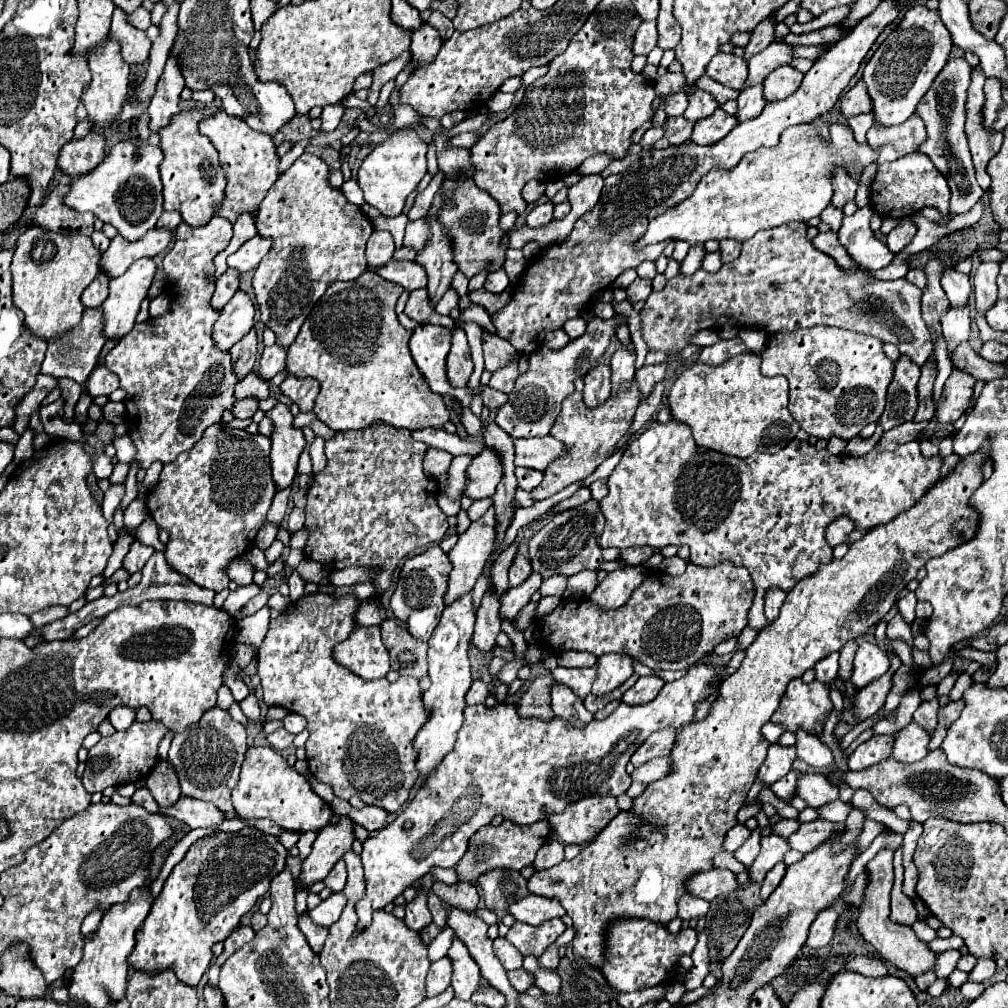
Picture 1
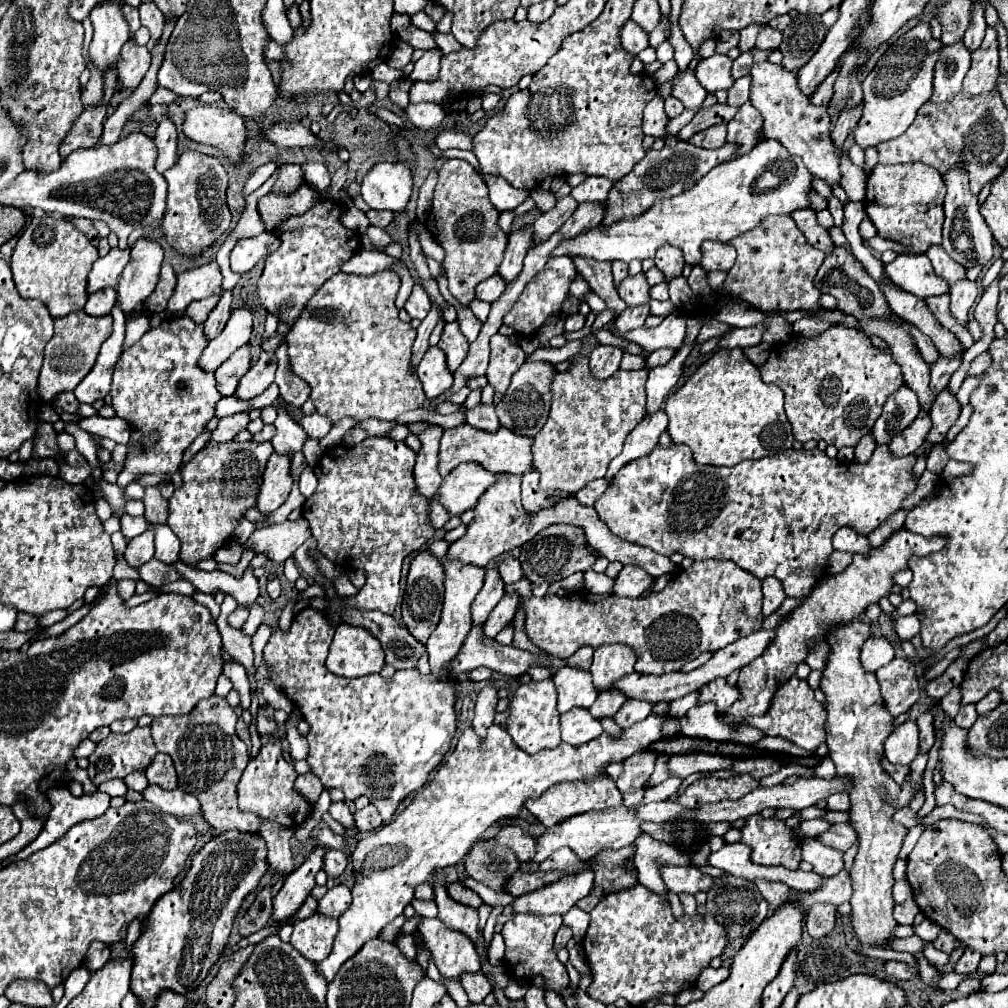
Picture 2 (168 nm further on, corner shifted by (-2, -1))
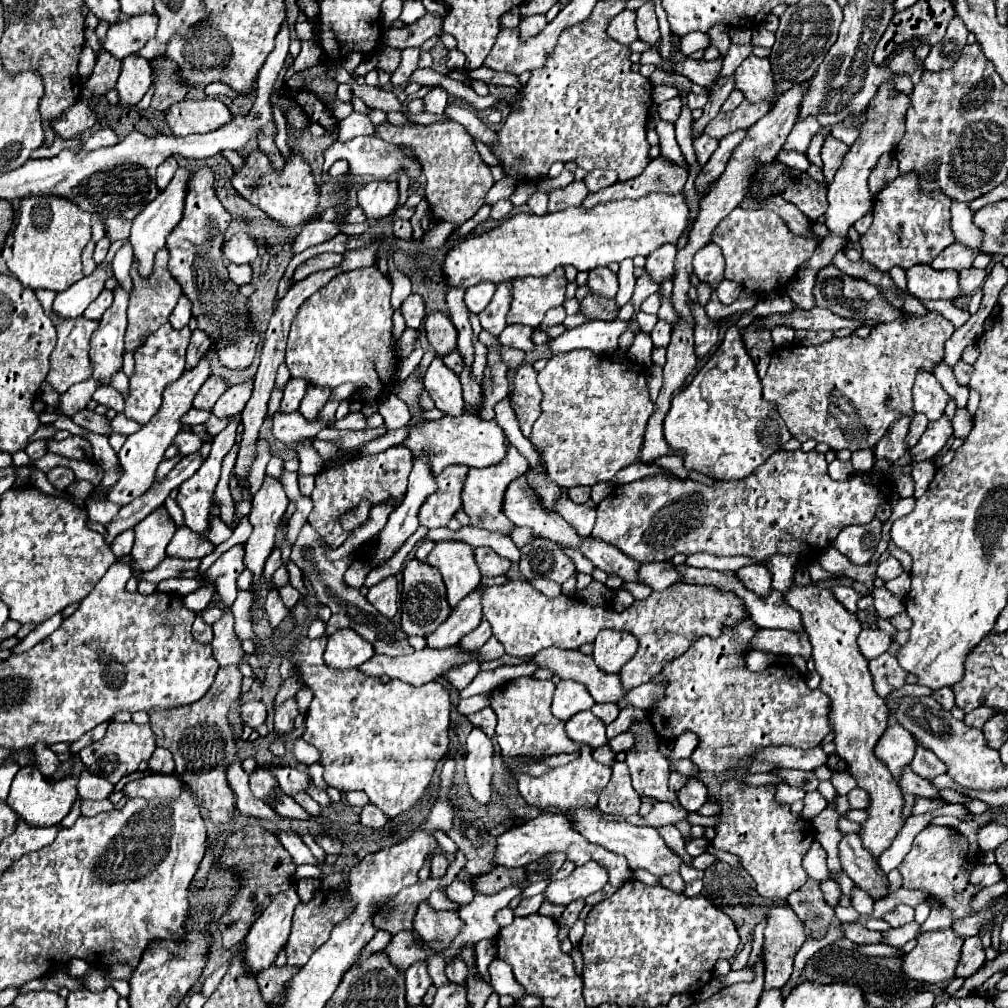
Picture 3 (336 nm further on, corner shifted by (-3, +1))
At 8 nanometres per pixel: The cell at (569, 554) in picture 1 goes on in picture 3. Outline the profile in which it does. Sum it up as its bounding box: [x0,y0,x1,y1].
[520,538,574,584]

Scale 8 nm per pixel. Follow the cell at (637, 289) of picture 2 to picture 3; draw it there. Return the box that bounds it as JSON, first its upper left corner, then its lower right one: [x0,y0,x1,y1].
[586,266,618,298]

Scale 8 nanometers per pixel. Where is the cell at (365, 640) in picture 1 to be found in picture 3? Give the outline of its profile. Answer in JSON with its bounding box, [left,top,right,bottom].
[324,628,374,670]

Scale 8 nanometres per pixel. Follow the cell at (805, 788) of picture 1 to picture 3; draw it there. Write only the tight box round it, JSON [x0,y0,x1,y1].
[848,788,870,810]

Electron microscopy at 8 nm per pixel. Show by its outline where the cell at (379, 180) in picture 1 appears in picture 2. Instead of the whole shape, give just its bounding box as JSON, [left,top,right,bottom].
[361,162,413,212]

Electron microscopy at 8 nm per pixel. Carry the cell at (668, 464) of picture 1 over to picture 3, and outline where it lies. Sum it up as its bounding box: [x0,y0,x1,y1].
[592,450,890,564]

